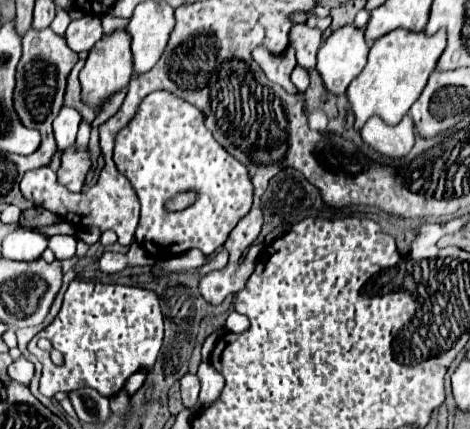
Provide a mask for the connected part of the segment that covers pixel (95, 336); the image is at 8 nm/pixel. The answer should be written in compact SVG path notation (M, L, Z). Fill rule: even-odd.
M73 280L57 318L41 330L27 348L43 364L39 382L43 396L53 398L57 392L69 392L76 390L78 384L85 384L95 388L101 396L111 398L123 388L131 374L153 368L163 337L163 315L155 292L138 286ZM37 338L47 338L53 348L61 350L65 364L55 366L47 350L37 350Z

